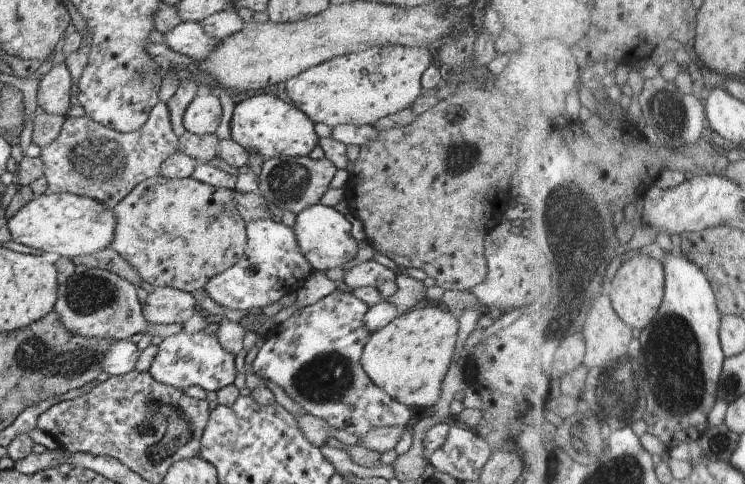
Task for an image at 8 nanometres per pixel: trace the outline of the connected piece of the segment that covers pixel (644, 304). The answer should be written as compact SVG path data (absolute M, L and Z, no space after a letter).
M642 252L637 253L622 265L616 278L612 280L609 291L614 308L630 326L640 331L647 329L656 320L662 305L666 302L668 277L665 262Z

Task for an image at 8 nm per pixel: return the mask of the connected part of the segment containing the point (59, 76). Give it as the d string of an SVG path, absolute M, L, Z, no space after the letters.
M66 64L54 65L40 82L37 90L37 104L48 114L67 116L70 107L70 73Z

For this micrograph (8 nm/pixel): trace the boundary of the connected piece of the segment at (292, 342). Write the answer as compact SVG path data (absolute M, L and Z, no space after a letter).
M336 289L315 304L294 312L288 319L269 330L265 343L249 369L283 388L286 395L308 414L321 418L336 429L352 430L356 435L364 435L379 426L411 426L414 423L414 411L376 386L360 364L362 349L373 333L364 324L368 309L369 306L358 300L349 290L340 292L340 289Z

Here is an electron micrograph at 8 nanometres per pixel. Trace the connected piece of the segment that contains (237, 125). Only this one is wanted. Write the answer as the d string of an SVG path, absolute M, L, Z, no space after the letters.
M260 94L236 105L230 122L231 138L248 152L262 160L276 157L308 157L319 144L314 123L295 104L278 96Z

